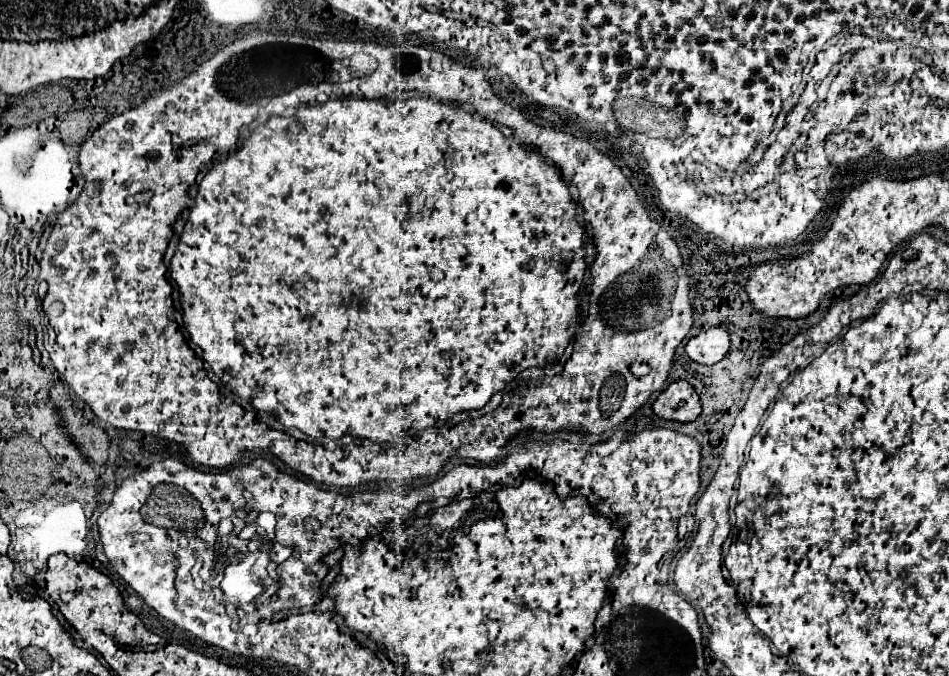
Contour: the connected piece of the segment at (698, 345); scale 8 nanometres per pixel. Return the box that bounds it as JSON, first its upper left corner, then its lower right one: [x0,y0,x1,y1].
[685,327,729,365]

